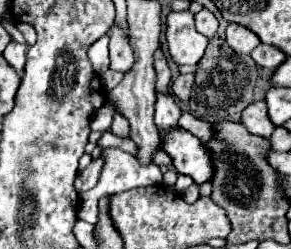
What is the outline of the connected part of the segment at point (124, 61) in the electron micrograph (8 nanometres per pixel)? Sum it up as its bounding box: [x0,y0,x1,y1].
[110,26,134,74]

